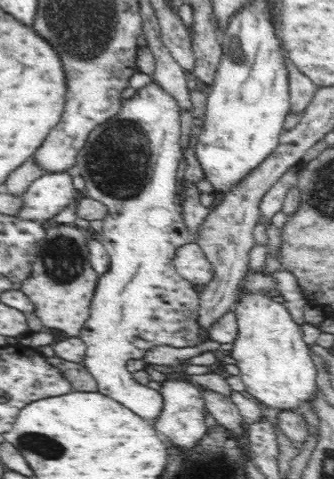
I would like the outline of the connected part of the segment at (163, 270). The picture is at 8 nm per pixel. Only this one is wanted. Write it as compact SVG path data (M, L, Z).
M153 81L137 90L135 96L123 100L120 111L90 132L85 146L79 151L69 173L80 174L86 182L84 195L105 204L109 214L103 218L103 228L97 240L109 255L109 270L99 276L96 292L90 304L90 316L79 337L87 352L82 362L93 375L98 391L118 401L145 421L155 423L163 410L159 391L137 382L125 367L128 360L145 359L147 352L157 346L188 348L202 344L197 323L200 292L175 270L173 258L177 248L193 241L184 224L179 206L175 204L177 170L183 157L179 136L181 109L173 96Z

